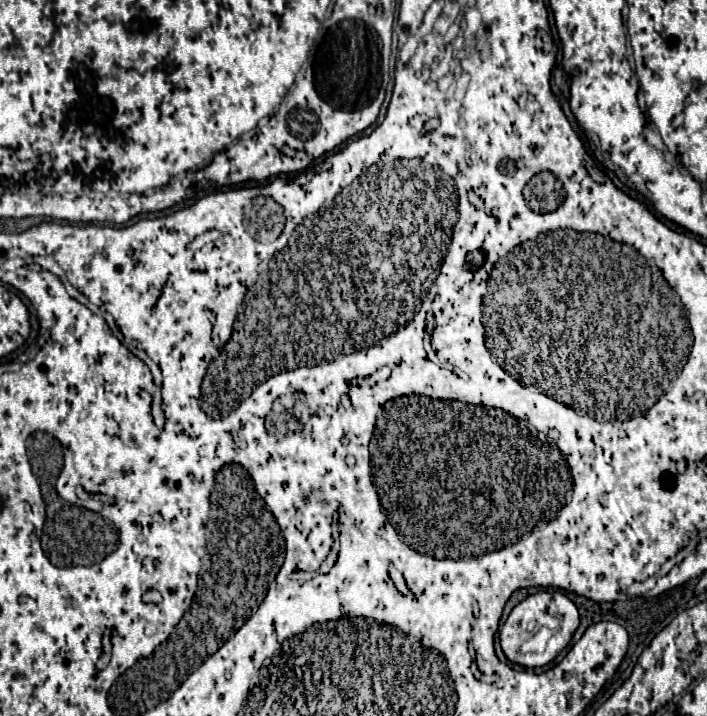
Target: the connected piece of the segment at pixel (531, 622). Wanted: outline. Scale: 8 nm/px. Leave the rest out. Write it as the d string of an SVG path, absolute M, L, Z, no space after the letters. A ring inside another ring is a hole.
M536 592L532 596L528 596L526 600L522 600L520 604L514 606L514 610L510 612L510 616L506 618L504 626L500 628L500 644L502 644L502 650L506 654L506 658L514 664L520 664L520 666L526 666L526 668L538 668L538 666L546 666L548 662L552 662L572 640L572 634L576 632L580 624L580 618L578 618L578 610L574 606L572 600L568 600L562 592ZM540 626L548 626L548 628L556 628L560 626L560 630L552 636L552 640L548 642L548 650L544 650L544 654L534 654L534 652L528 652L528 654L520 654L520 646L530 640Z

